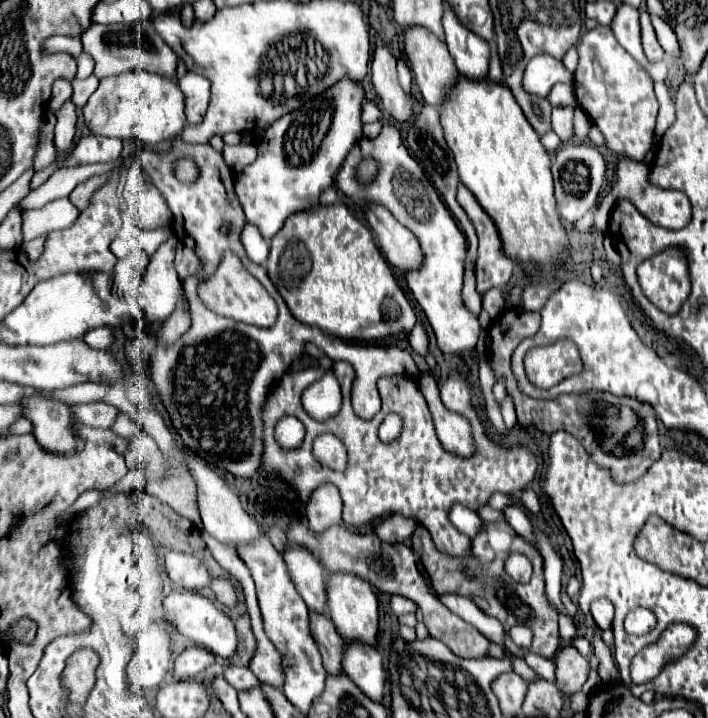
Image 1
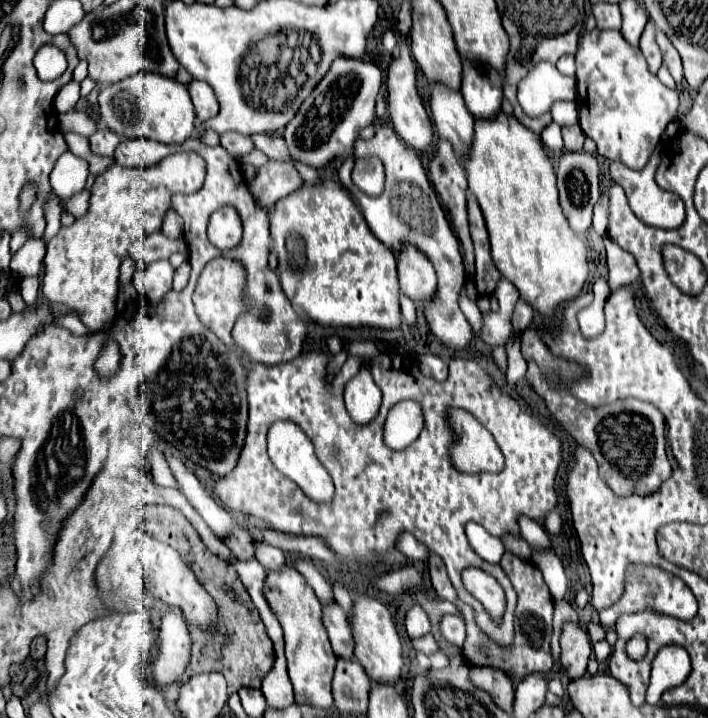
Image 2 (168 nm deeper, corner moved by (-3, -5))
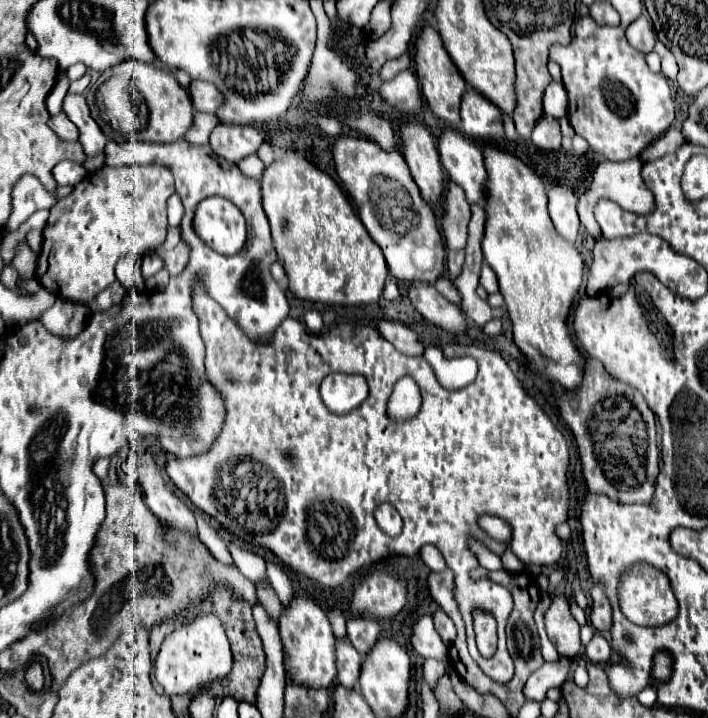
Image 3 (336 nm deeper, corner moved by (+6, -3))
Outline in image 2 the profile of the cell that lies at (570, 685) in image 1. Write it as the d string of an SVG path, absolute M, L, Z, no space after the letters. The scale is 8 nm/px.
M565 622L561 632L561 668L571 680L581 678L587 672L587 660L591 656L591 640L585 628L575 622Z

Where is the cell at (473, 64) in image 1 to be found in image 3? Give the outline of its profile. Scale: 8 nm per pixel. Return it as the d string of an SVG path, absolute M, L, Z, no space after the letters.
M468 86L460 104L462 132L474 140L502 140L502 112L498 106L490 104L478 90Z

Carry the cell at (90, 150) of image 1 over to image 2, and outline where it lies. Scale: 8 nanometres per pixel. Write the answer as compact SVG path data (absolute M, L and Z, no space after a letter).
M97 124L97 132L89 136L89 142L91 142L91 150L93 150L95 154L113 156L113 152L115 152L117 144L121 142L121 138L119 138L113 130L105 128L103 124Z

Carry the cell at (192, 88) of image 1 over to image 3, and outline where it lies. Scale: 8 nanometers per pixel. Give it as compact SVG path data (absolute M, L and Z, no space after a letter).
M192 80L190 82L190 98L192 98L192 104L198 112L212 112L212 114L224 102L224 96L218 92L218 88L206 80Z

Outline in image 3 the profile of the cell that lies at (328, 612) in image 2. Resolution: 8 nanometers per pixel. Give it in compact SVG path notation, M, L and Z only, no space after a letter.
M336 638L336 670L338 670L338 682L346 688L358 686L362 656L356 652L352 642L348 638Z

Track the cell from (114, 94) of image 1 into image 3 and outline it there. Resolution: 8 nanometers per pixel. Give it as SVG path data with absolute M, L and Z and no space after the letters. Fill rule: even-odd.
M128 58L126 62L102 72L102 76L98 78L96 84L90 86L88 90L88 106L90 106L90 112L92 112L92 118L98 122L98 126L102 128L104 134L110 134L112 140L120 140L120 142L126 142L126 140L140 140L140 142L158 142L158 144L168 144L168 142L176 142L180 140L186 130L192 126L192 102L190 102L190 96L186 94L186 90L176 82L174 74L170 70L162 70L154 64L144 64L144 62L138 62L134 58ZM136 72L160 72L160 98L158 98L158 88L156 88L156 82L148 82L148 100L144 98L146 102L146 108L140 110L140 116L136 116L132 122L130 120L120 120L116 118L104 104L104 98L100 98L102 94L102 86L114 78L114 76L126 76L132 84L132 80L156 80L154 78L140 78L140 76L134 76ZM152 106L164 106L164 108L152 108ZM106 116L106 118L104 118Z

